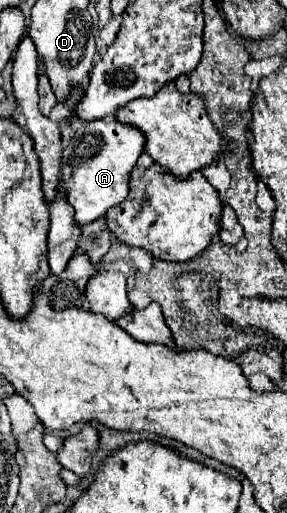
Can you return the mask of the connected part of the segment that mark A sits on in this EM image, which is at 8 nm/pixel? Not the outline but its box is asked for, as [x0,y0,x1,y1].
[62,120,146,224]

